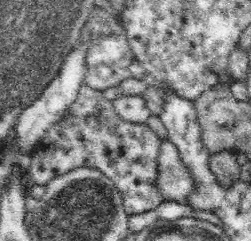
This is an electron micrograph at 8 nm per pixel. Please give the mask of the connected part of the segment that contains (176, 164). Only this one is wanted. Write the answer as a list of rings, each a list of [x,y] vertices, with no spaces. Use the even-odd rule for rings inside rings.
[[[169,138],[165,139],[158,156],[158,187],[161,193],[165,200],[182,202],[191,193],[191,186],[191,174],[188,174],[179,156],[179,149]]]

